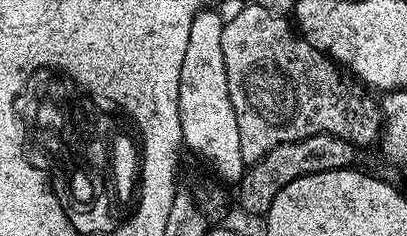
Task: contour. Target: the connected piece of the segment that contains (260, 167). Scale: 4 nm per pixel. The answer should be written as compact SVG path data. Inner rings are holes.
M330 134L312 135L296 142L279 144L251 165L245 171L243 180L237 183L238 206L248 216L265 217L275 196L286 184L306 174L347 169L355 163L354 152L355 145Z

